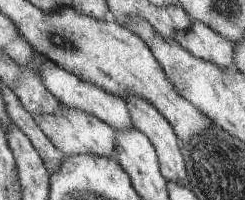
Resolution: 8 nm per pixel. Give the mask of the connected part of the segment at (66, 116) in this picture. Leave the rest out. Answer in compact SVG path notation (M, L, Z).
M62 105L61 109L54 114L41 114L35 121L66 156L76 154L95 154L106 155L108 157L115 156L116 130L99 119L96 115L88 114L86 111L80 110L78 107L69 107Z

